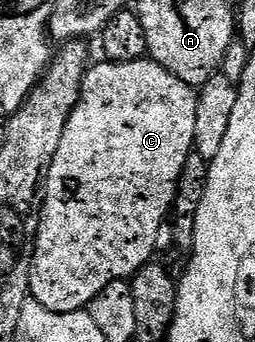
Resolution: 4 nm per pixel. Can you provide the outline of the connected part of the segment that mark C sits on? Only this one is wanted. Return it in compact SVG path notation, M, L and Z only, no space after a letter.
M151 58L121 64L99 63L93 63L84 76L80 101L70 114L70 122L66 122L66 130L62 133L62 143L58 145L58 154L54 154L54 162L50 162L46 179L42 184L42 203L39 205L40 225L36 231L36 249L30 266L28 290L31 299L42 302L46 310L55 312L78 312L87 309L88 303L99 292L106 290L110 282L128 280L135 276L138 270L142 270L142 266L153 263L155 256L152 255L155 254L156 243L160 240L160 227L163 226L164 219L166 219L166 224L176 203L176 187L178 178L182 174L182 166L186 166L186 158L194 152L194 118L198 114L197 89L182 82L182 78L174 78L170 70L166 70Z

